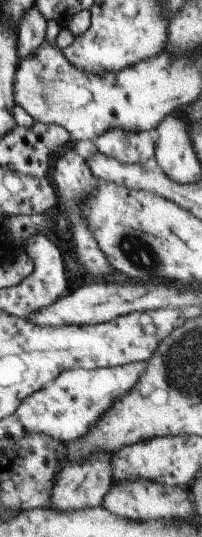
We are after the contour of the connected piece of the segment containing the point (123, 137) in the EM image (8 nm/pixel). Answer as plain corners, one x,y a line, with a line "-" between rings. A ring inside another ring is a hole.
115,128
93,138
92,142
98,152
115,157
123,164
145,164
155,154
154,141
154,133
151,131
125,132

